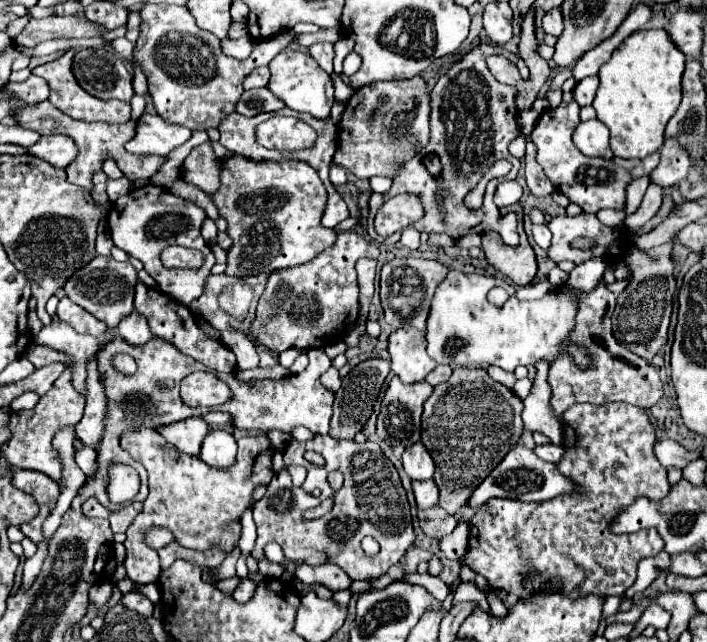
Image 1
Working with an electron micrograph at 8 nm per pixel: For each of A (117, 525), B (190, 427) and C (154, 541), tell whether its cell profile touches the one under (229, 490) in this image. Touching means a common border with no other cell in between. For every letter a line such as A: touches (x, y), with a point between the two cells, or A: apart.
A: touches (135, 517)
B: touches (173, 445)
C: touches (162, 527)

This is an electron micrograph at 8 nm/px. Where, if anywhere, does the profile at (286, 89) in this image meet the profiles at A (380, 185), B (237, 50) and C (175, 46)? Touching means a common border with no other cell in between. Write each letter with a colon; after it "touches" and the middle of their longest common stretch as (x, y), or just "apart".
A: apart
B: apart
C: touches (278, 54)

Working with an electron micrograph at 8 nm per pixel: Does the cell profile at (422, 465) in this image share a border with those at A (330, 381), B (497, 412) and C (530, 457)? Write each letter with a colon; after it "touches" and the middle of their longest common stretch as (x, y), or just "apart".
A: apart
B: touches (431, 457)
C: apart

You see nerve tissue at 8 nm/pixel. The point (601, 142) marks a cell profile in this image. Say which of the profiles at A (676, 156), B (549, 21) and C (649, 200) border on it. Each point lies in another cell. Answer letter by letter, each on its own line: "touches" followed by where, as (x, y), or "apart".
A: apart
B: apart
C: apart

